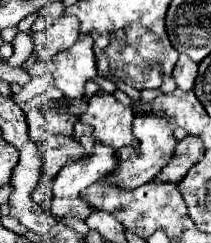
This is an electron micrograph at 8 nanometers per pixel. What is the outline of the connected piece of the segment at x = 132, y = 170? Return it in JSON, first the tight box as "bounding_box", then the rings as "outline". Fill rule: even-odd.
{"bounding_box":[105,112,179,188],"outline":[[[155,112],[135,114],[133,130],[135,130],[135,136],[139,140],[139,146],[117,150],[119,168],[115,168],[115,172],[111,172],[111,176],[107,176],[105,180],[109,180],[111,184],[121,184],[125,188],[137,188],[137,186],[143,186],[143,184],[151,182],[165,168],[165,164],[171,162],[171,158],[175,154],[175,148],[177,148],[177,142],[179,142],[173,136],[175,128],[177,128],[175,120],[167,118],[163,114],[155,114]]]}

